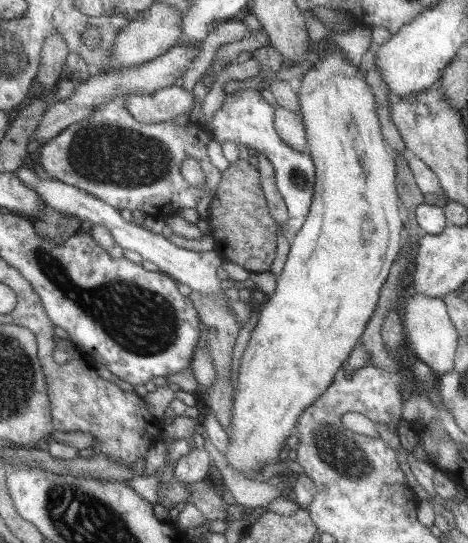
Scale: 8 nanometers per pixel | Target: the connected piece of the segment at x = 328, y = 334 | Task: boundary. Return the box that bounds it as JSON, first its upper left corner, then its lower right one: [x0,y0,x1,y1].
[224,38,405,479]

